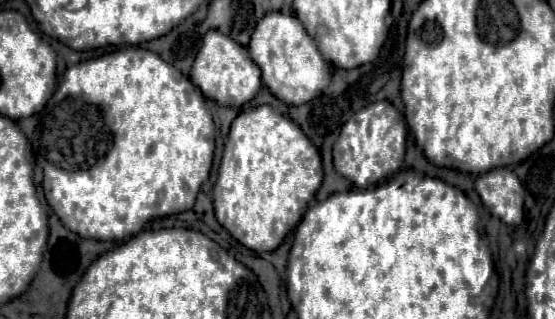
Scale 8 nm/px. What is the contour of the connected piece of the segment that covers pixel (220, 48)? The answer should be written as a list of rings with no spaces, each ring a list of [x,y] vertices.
[[[211,29],[205,33],[203,45],[191,67],[191,81],[203,91],[205,97],[217,101],[219,105],[241,107],[243,103],[251,101],[257,95],[261,87],[261,73],[259,67],[251,61],[245,47],[241,47],[227,35]]]

